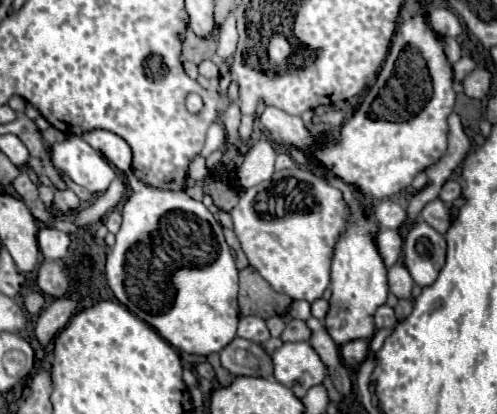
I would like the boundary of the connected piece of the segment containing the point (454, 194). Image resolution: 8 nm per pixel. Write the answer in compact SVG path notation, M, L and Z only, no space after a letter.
M448 180L444 186L442 186L442 190L440 190L440 200L442 202L446 202L446 204L450 204L450 202L454 202L456 198L460 198L460 184L456 182L456 180Z

